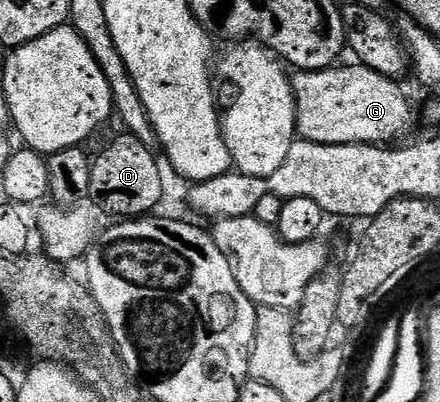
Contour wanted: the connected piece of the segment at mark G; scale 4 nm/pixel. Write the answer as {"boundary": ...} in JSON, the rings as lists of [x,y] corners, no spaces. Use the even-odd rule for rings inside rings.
{"boundary":[[[358,63],[336,64],[329,69],[299,71],[291,77],[295,96],[297,119],[295,128],[298,136],[305,141],[322,145],[378,145],[386,146],[394,137],[399,137],[411,125],[411,105],[405,94],[399,90],[398,80],[377,75],[369,67]]]}

